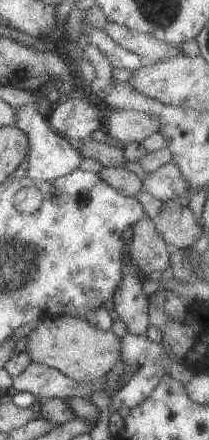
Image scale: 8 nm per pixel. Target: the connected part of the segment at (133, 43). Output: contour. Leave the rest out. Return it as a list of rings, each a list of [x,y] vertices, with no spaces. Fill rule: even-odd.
[[[111,21],[106,22],[104,32],[121,48],[139,55],[145,62],[156,63],[183,54],[180,48],[161,42],[152,34],[135,32]]]

